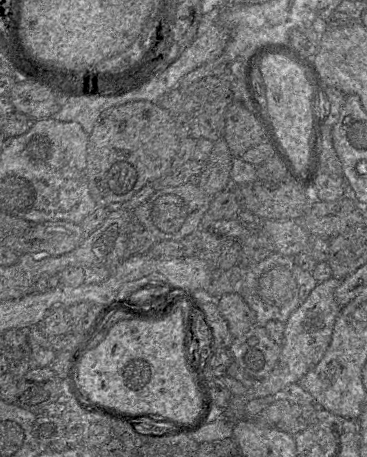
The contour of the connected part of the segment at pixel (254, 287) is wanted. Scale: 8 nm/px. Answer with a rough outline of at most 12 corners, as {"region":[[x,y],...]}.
{"region":[[273,252],[243,267],[256,326],[286,323],[317,284]]}

